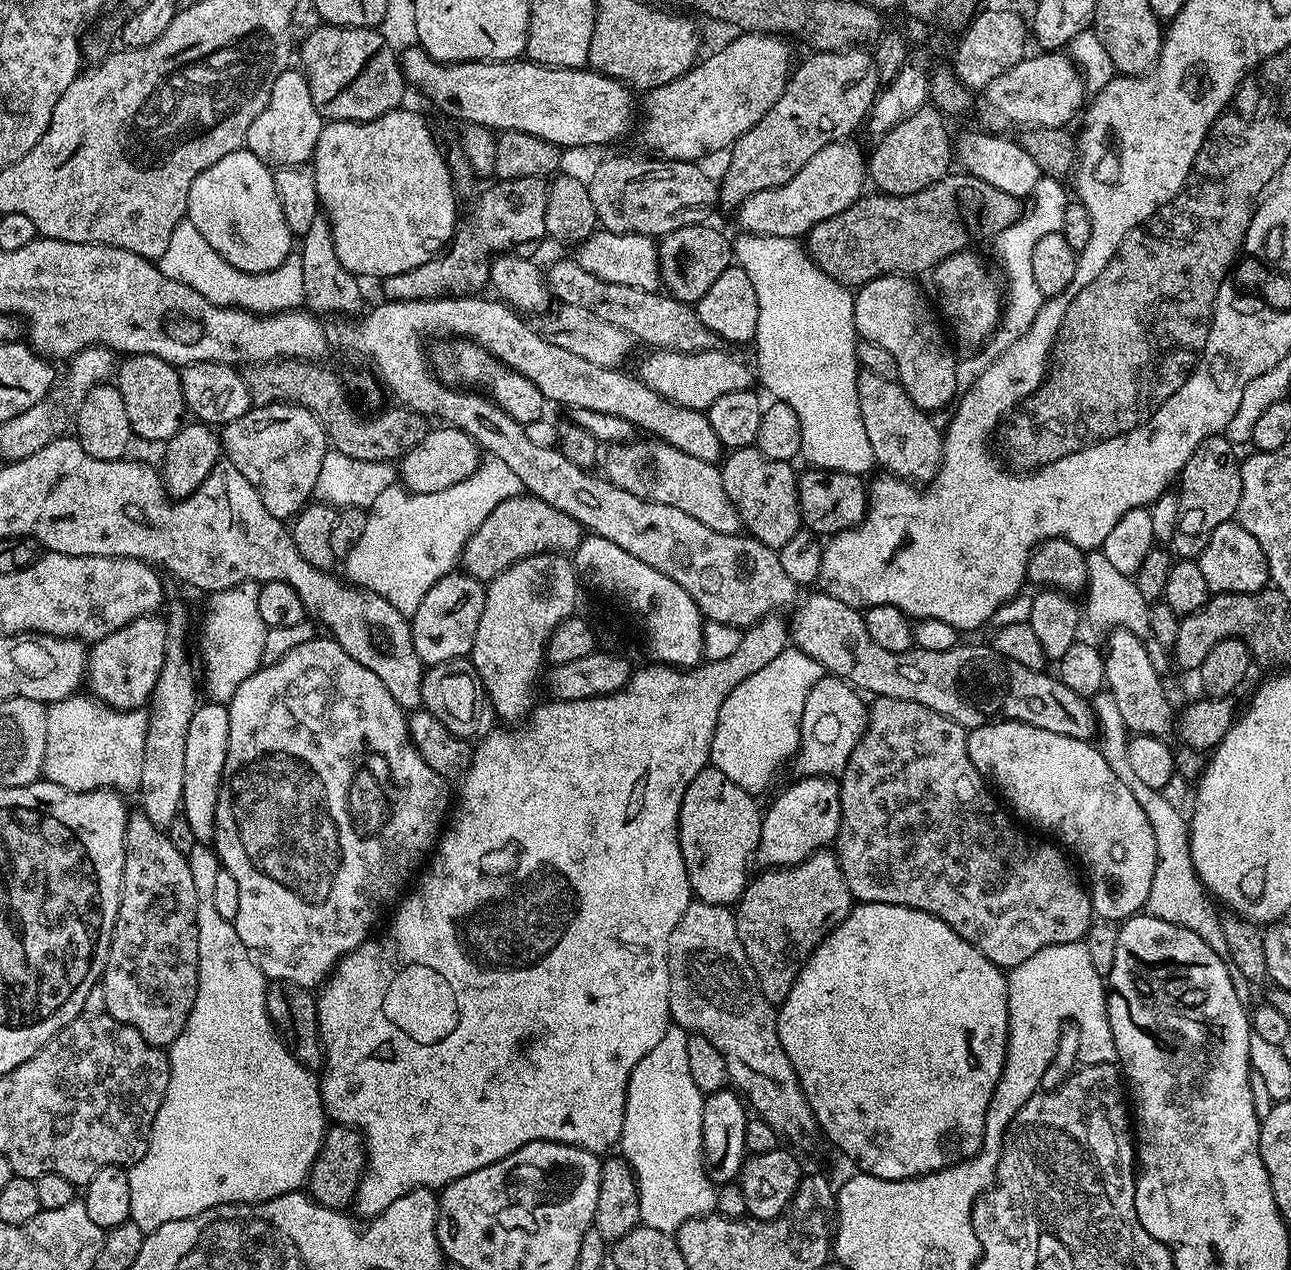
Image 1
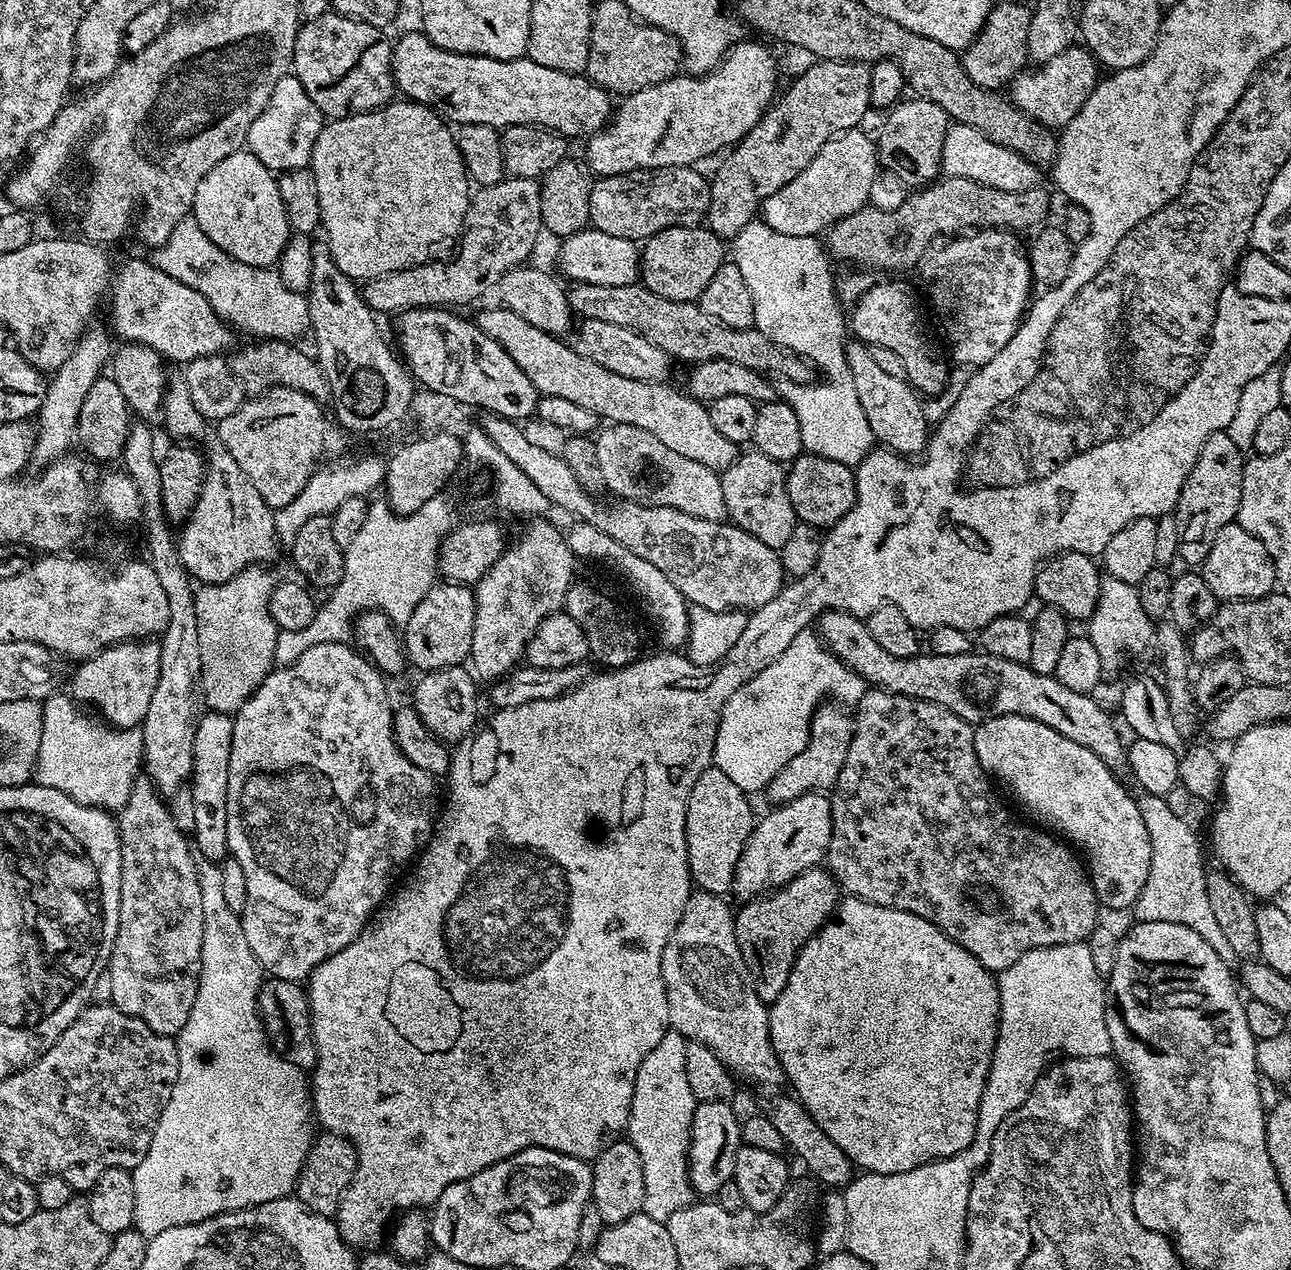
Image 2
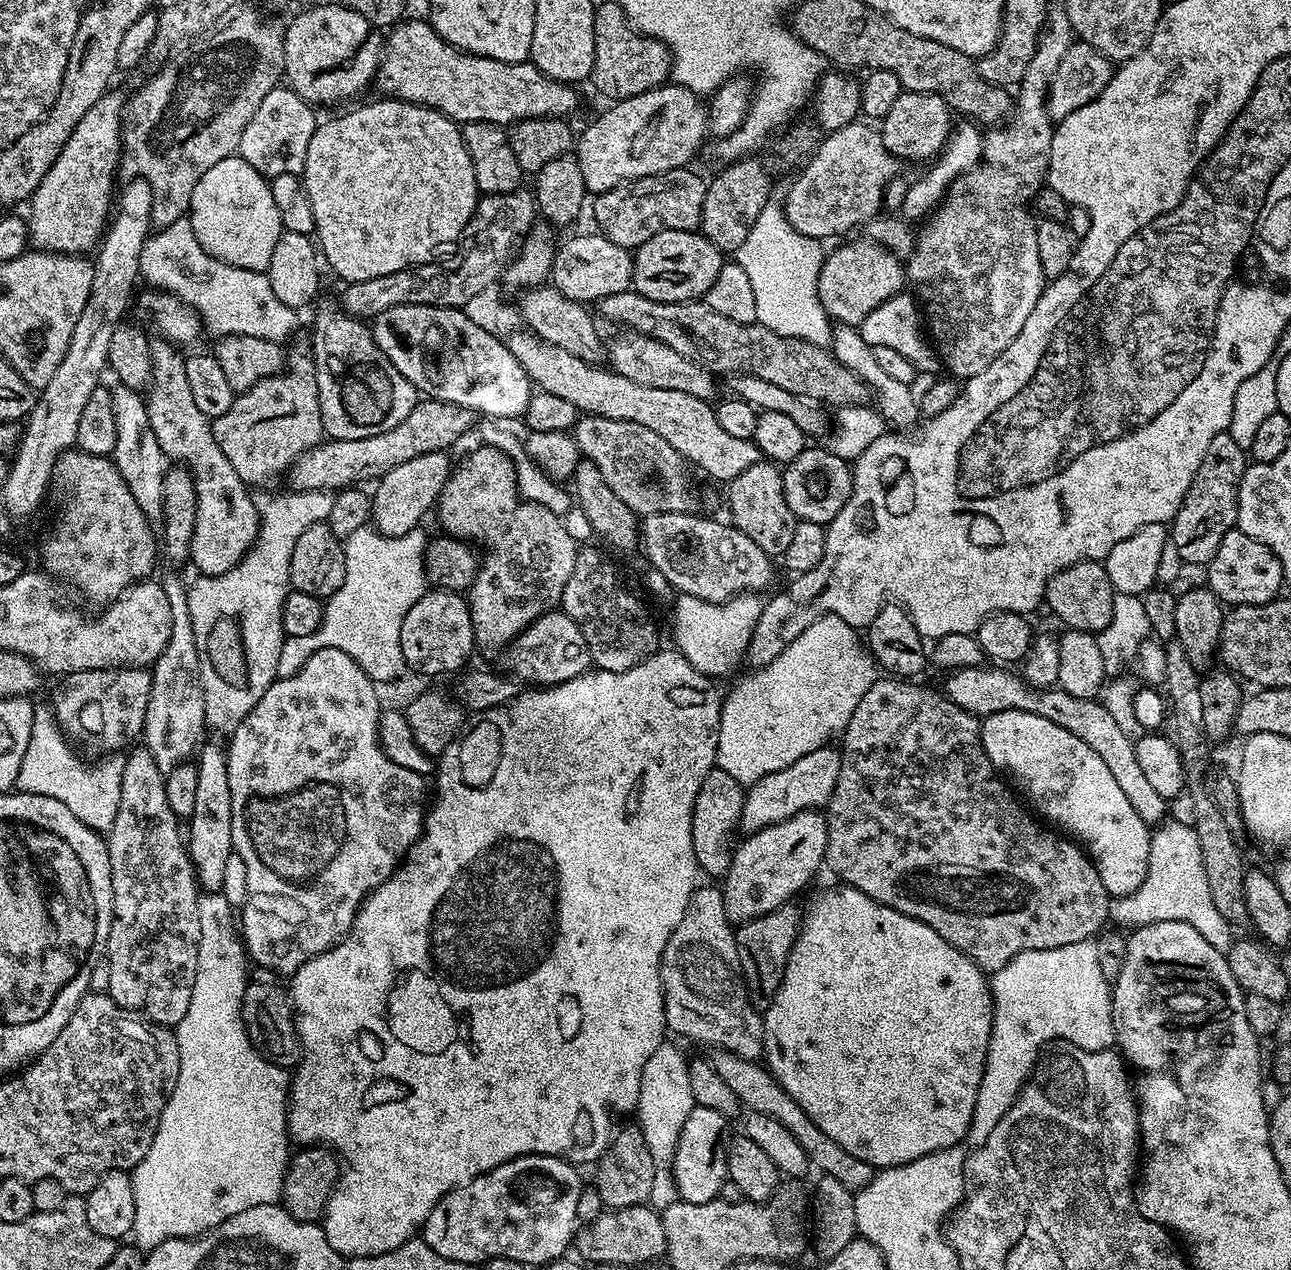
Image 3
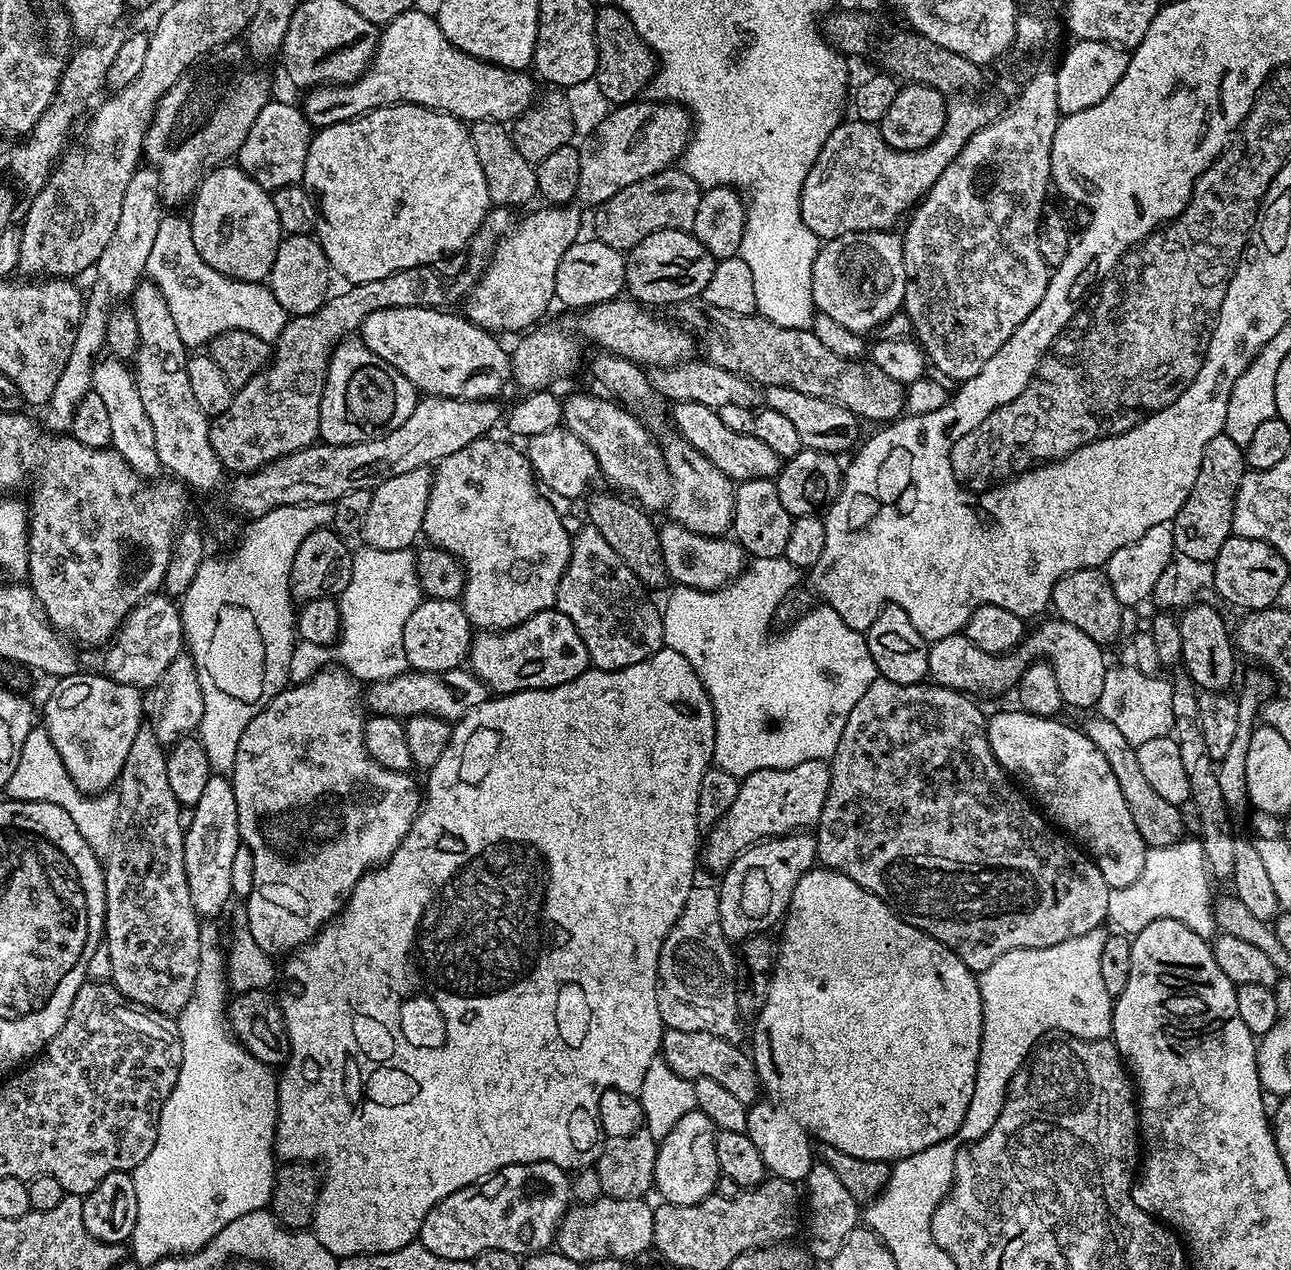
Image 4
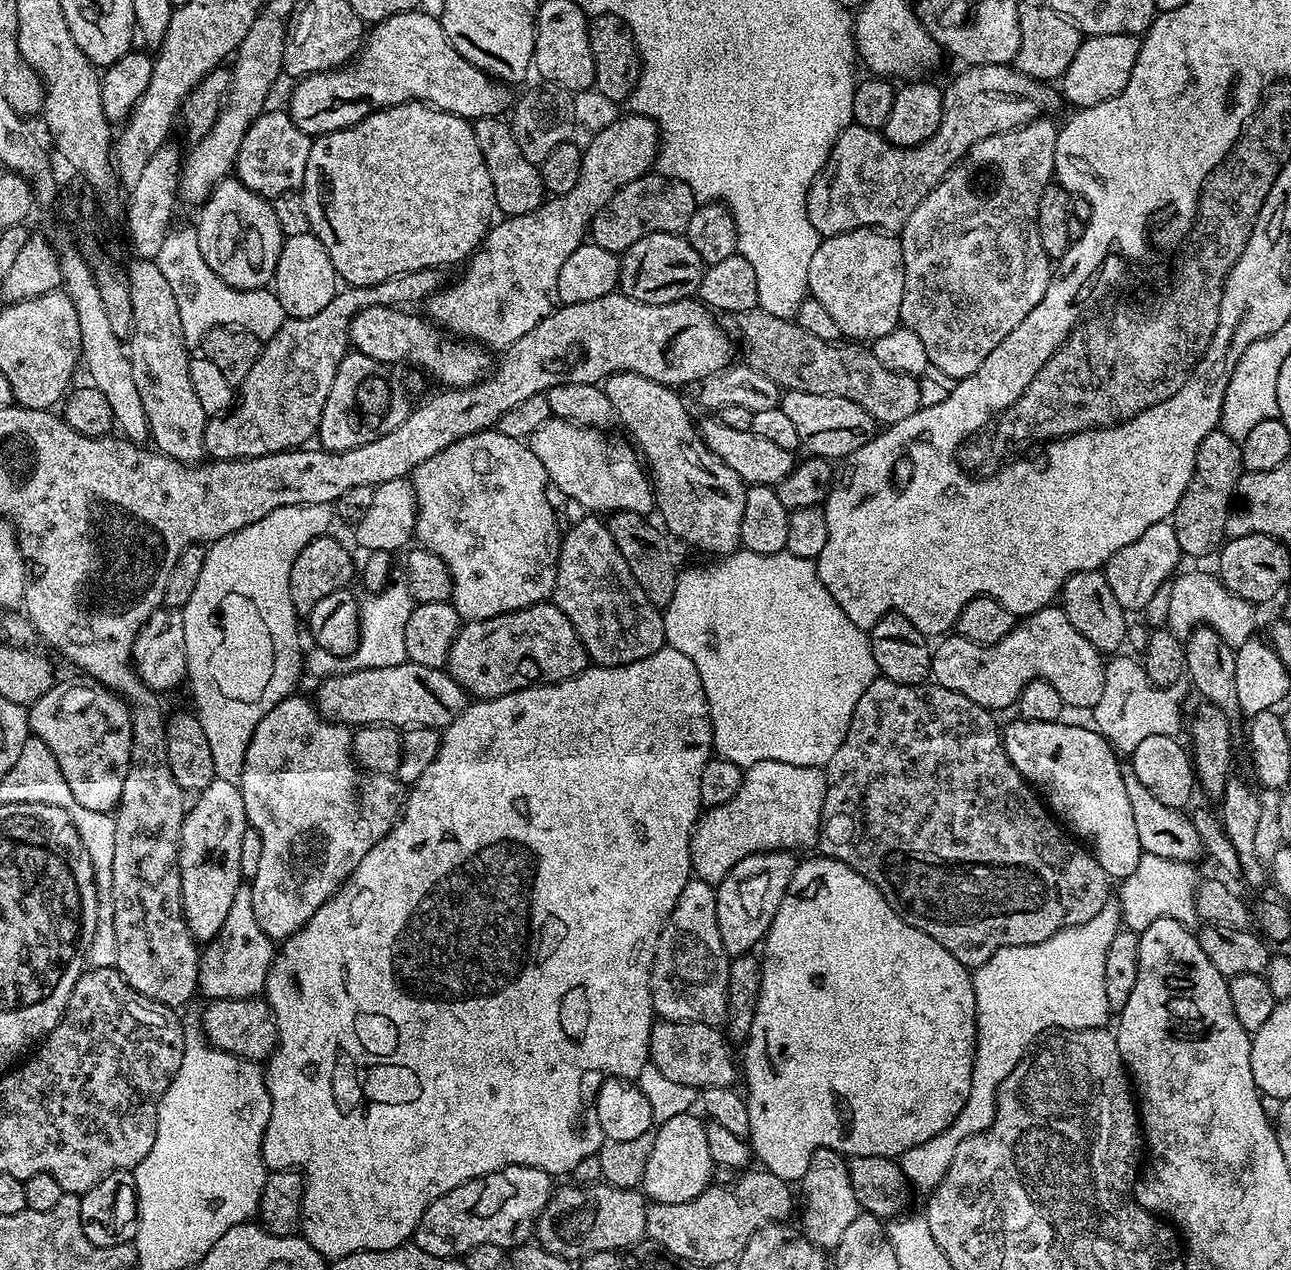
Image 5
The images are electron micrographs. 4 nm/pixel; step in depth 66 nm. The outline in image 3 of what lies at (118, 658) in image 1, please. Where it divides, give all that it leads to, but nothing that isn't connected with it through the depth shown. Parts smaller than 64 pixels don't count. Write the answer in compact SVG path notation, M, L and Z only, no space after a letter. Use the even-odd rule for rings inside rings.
M119 668L75 672L63 677L61 684L64 685L56 692L56 722L64 739L81 757L123 753L133 743L131 740L143 733L146 706L152 693L152 672L143 672L140 668Z

